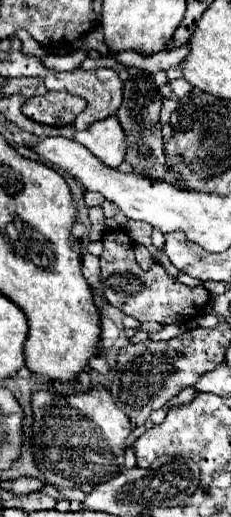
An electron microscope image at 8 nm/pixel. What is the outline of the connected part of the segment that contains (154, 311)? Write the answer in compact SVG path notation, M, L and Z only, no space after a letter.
M106 230L102 242L104 252L100 256L100 280L104 286L104 296L112 306L120 308L124 314L140 322L156 320L160 324L180 324L198 318L206 310L210 302L210 292L204 286L184 286L174 276L170 276L160 264L154 264L150 270L142 270L134 258L134 246L124 230Z

